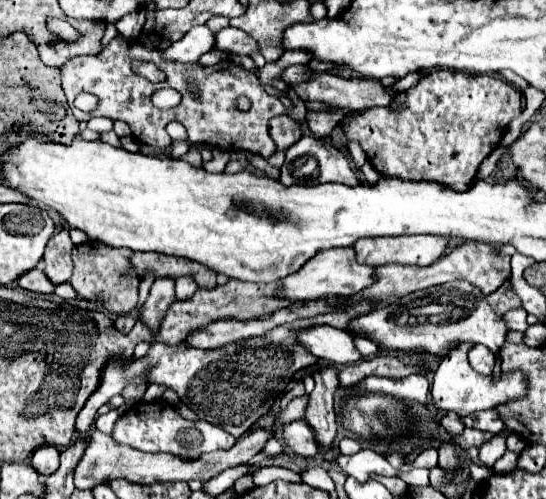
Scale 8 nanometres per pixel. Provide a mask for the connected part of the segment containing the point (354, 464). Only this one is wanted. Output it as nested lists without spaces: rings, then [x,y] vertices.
[[[359,450],[353,456],[345,456],[339,452],[336,461],[341,472],[352,476],[357,482],[367,482],[373,476],[397,476],[397,470],[393,470],[385,456],[373,450]]]

